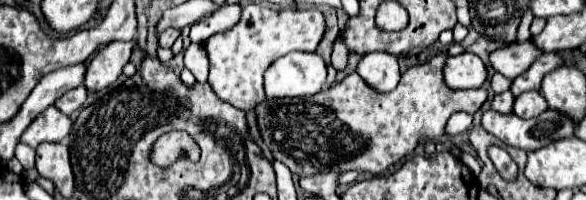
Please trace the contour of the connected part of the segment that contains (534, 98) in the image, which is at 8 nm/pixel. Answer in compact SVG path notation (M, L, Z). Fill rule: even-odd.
M525 91L523 95L515 97L513 113L517 117L531 119L531 117L541 115L541 111L545 111L545 107L547 107L547 103L545 103L545 99L543 99L543 95L539 91Z

